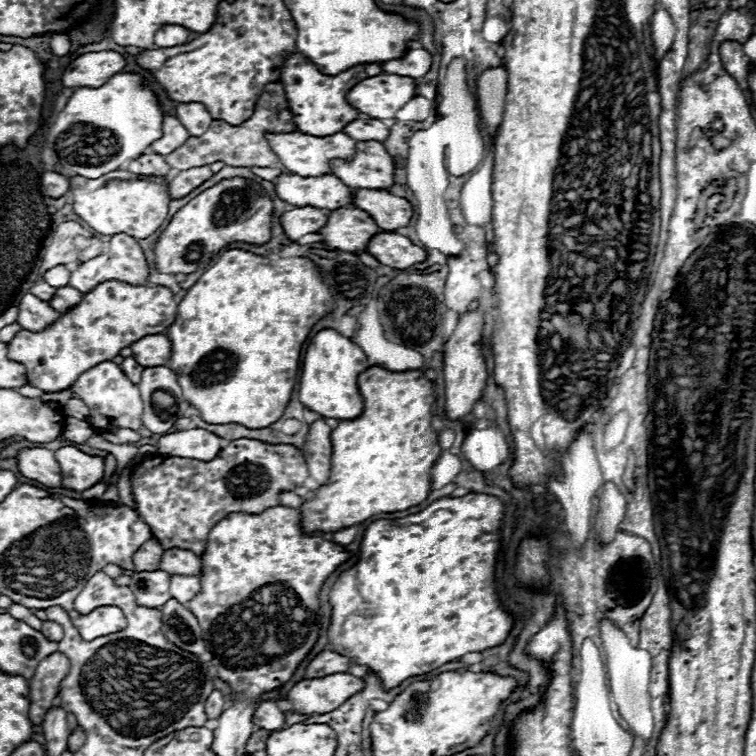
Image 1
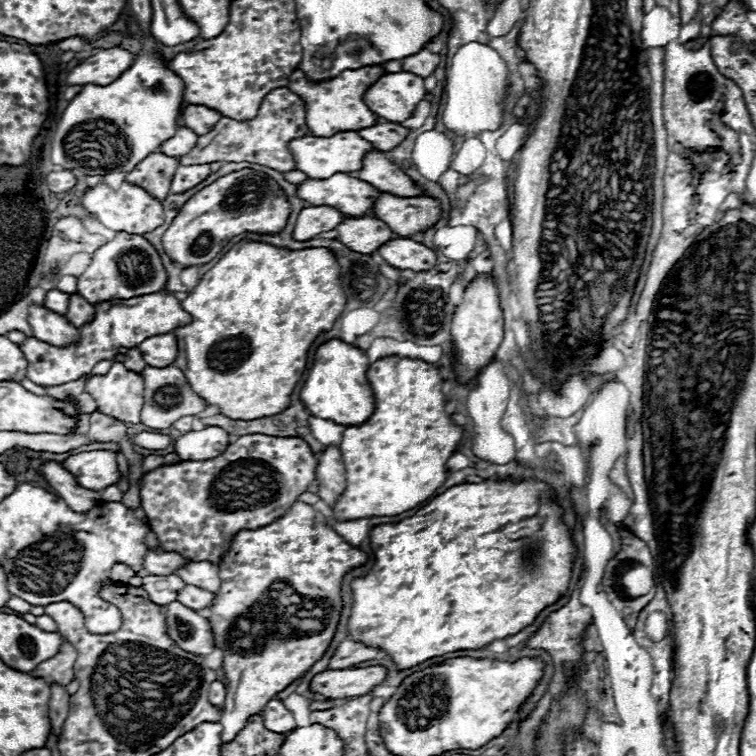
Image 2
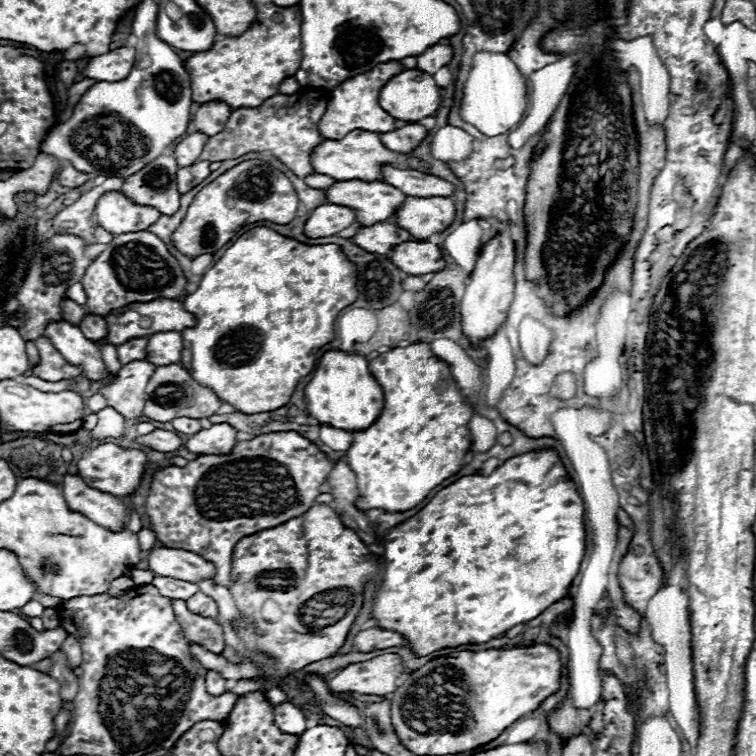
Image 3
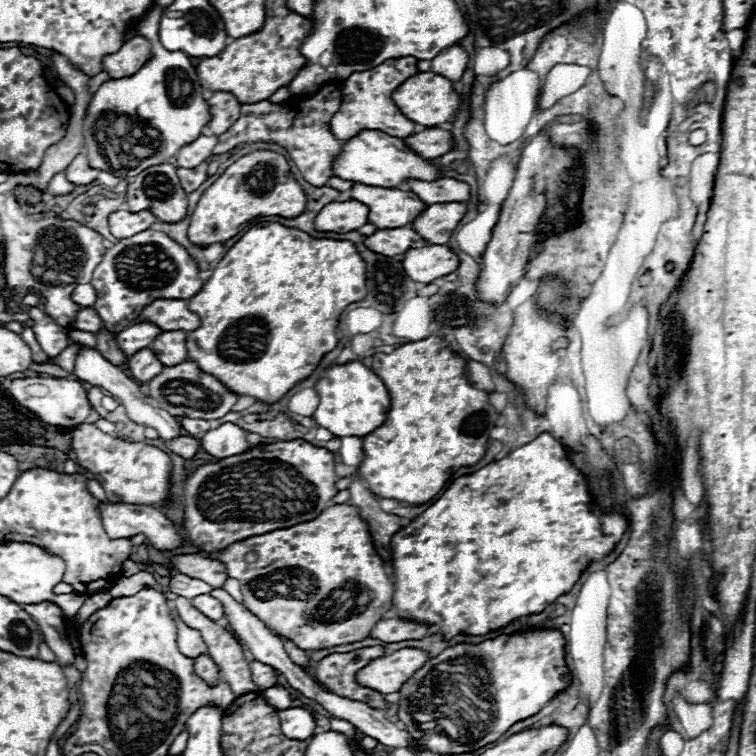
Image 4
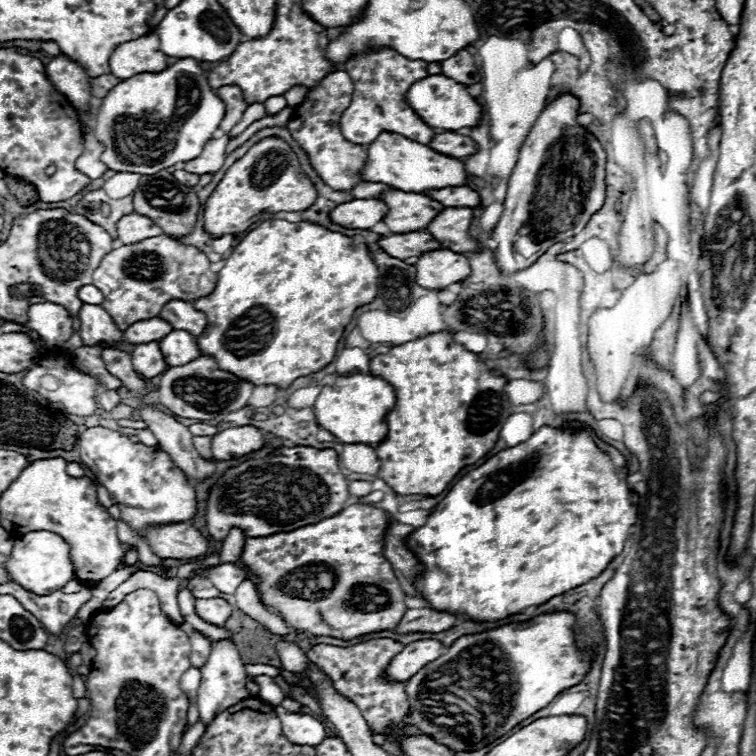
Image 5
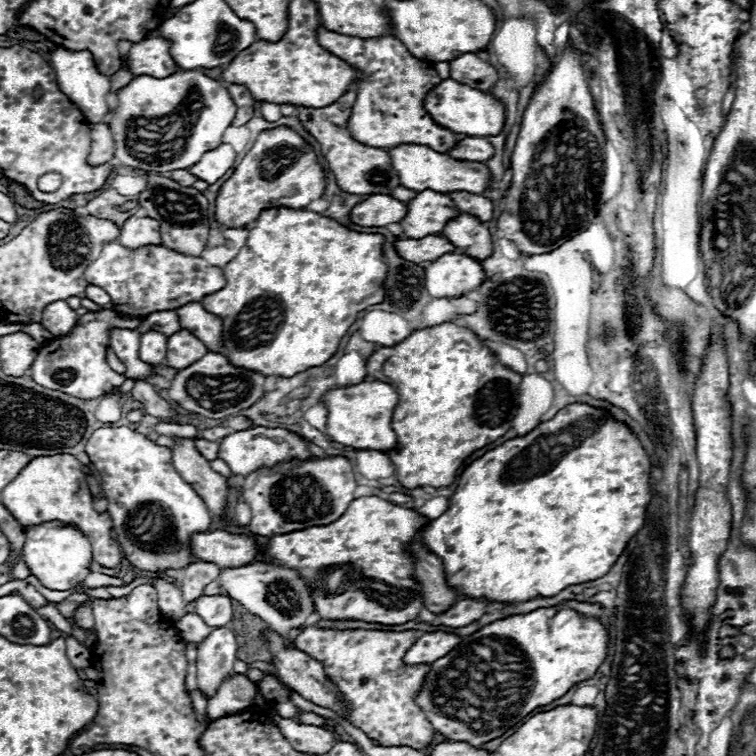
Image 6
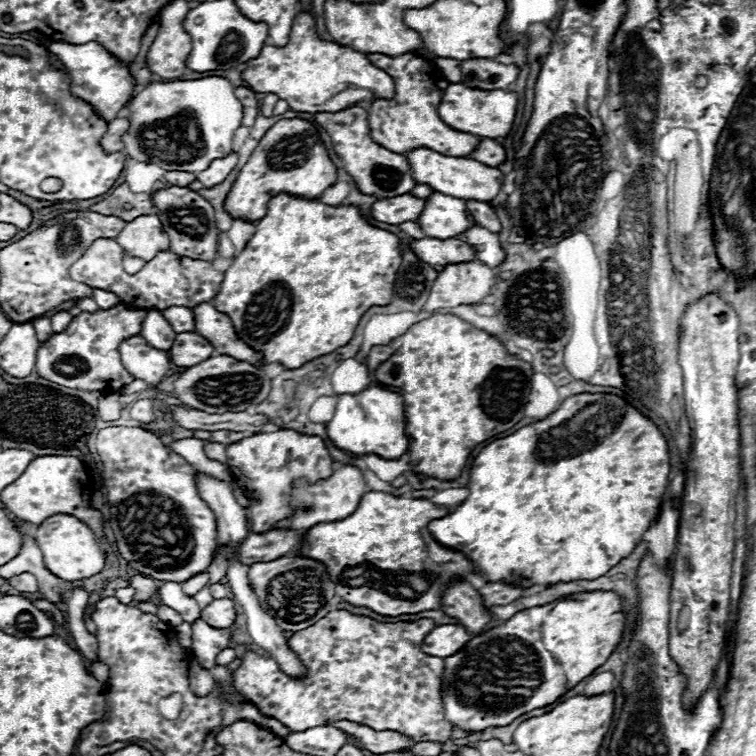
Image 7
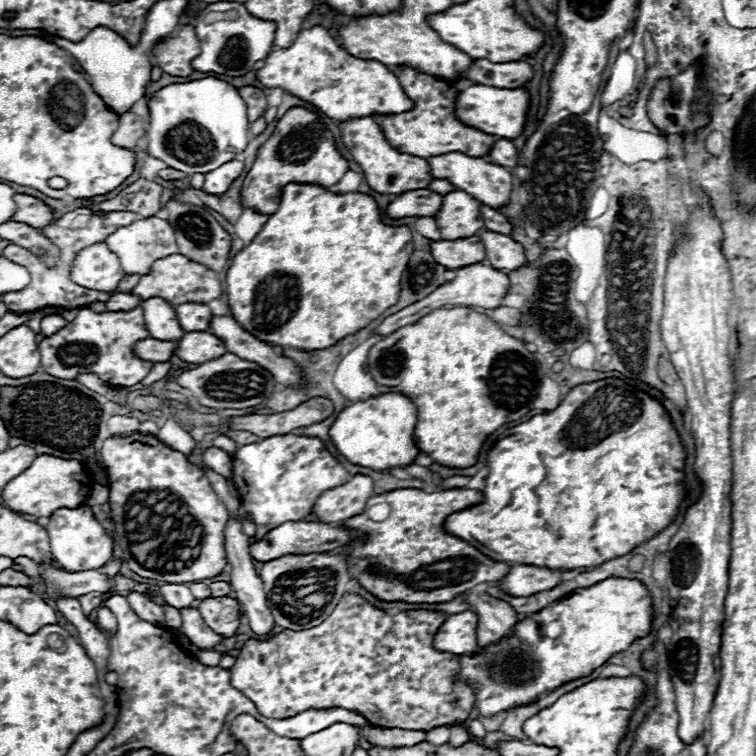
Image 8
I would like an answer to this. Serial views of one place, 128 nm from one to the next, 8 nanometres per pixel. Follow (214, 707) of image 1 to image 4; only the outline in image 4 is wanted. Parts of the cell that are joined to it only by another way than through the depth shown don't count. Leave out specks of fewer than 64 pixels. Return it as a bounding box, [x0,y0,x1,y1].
[194,654,218,686]

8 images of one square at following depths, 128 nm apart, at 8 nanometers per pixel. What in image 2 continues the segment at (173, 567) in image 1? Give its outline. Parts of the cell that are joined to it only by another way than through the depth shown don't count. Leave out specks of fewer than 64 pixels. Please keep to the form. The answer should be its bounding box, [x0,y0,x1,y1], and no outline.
[178,562,220,594]

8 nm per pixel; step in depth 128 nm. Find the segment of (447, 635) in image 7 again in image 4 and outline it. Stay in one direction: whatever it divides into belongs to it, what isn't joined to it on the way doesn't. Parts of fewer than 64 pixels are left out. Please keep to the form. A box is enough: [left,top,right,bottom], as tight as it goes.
[356,648,428,694]

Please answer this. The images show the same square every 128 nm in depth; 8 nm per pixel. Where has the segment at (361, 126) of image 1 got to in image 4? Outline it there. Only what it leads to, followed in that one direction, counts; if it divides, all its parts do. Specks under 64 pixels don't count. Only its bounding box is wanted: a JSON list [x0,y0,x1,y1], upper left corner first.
[404,128,454,158]

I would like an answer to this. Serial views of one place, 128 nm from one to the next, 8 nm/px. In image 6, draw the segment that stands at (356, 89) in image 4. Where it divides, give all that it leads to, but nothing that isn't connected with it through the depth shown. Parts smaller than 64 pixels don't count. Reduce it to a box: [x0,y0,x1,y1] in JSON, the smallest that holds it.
[318,24,460,154]

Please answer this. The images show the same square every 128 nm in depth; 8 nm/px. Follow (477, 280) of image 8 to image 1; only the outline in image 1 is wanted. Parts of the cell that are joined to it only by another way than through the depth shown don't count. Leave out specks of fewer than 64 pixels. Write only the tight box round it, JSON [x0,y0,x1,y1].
[366,232,428,270]

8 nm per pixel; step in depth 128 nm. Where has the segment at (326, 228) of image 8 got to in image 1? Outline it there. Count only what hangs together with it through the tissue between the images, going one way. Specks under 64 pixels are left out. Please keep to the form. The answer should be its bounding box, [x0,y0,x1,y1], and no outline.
[164,248,334,428]

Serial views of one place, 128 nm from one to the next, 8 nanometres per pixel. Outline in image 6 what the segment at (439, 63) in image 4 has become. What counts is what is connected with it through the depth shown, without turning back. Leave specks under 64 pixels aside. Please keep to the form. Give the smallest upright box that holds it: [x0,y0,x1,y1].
[450,54,500,92]

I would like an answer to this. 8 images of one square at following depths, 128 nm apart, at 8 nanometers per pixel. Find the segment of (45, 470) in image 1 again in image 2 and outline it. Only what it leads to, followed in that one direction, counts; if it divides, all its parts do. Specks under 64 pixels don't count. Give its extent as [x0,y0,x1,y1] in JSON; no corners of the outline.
[42,462,102,512]

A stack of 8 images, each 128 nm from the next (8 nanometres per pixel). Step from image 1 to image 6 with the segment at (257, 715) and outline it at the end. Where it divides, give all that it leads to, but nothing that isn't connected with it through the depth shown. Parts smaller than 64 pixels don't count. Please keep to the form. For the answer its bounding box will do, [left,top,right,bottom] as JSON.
[272,712,336,754]

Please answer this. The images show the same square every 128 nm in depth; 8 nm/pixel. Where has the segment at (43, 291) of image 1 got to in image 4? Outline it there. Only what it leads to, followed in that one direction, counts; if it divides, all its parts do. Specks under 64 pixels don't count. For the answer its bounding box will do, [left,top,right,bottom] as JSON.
[74,308,104,334]

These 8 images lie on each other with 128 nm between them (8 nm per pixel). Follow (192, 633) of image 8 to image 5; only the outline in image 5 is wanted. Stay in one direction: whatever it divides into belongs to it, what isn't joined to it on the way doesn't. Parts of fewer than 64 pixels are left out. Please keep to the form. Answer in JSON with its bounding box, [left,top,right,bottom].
[196,640,252,726]

